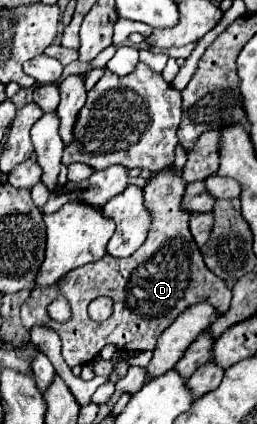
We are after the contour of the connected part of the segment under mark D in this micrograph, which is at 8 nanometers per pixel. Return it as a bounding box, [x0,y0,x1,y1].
[20,166,232,366]

